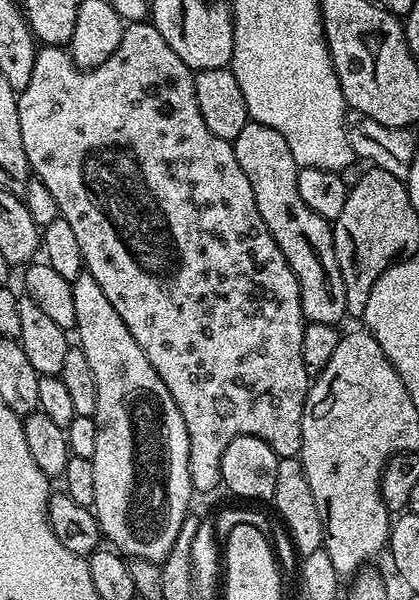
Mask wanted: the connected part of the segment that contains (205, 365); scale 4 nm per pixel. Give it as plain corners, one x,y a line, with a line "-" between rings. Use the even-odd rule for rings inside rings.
152,22
127,23
122,30
120,46
116,46
116,54
95,68
77,68
74,59
62,46
39,47
36,56
41,63
37,65
32,78
28,78
26,89
17,93
24,154
30,163
31,173
37,180
44,182
44,186
48,186
48,194
56,198
59,217
66,220
76,233
85,271
90,272
96,282
100,282
100,290
104,290
108,302
112,302
116,309
116,314
124,318
124,326
132,330
132,338
142,347
148,362
152,362
156,374
160,374
164,386
168,386
168,394
172,394
184,418
190,443
188,474
191,489
195,493
210,492
222,484
220,462
232,438
255,436
266,440
280,458
298,456
302,450
302,415
306,393
312,383
311,373
304,366
304,354
300,354
304,327
302,291
296,274
292,274
284,254
280,254
280,246
276,246
272,234
268,234
268,226
264,226
260,210
256,210
256,197
252,194
252,186
244,170
240,170
240,162
236,162
233,143
224,138
216,138
216,134
208,130
204,114
200,114
200,106
196,102
194,72
180,59
176,50
164,42
164,34
160,34

